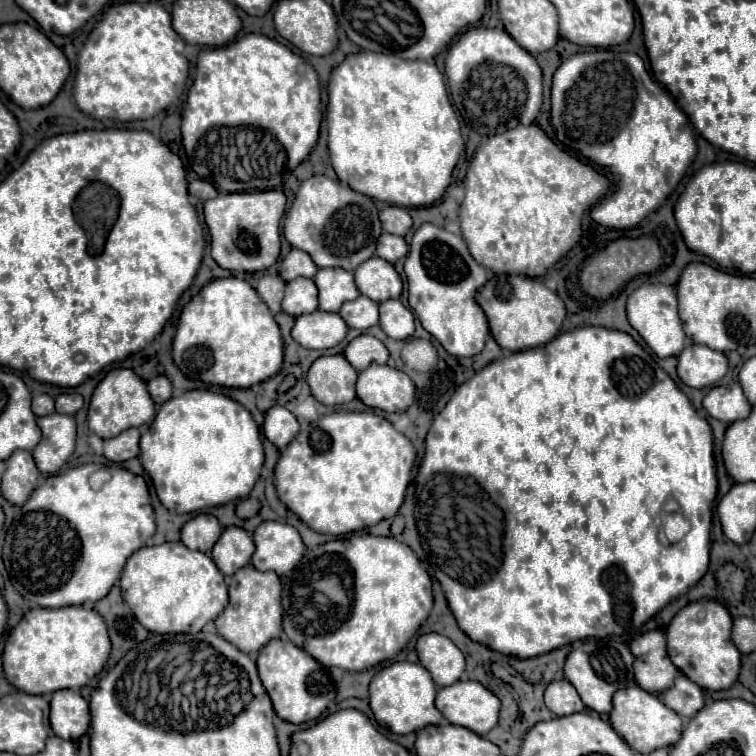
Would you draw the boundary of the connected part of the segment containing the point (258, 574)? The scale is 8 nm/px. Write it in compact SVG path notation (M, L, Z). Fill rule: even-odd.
M251 565L239 569L231 577L229 585L229 605L215 619L215 627L221 637L237 645L243 653L259 651L271 639L281 635L281 581L273 571L257 571Z

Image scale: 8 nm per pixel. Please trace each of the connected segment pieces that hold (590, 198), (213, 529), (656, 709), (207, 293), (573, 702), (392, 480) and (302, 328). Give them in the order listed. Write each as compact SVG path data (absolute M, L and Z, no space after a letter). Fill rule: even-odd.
M535 123L529 127L517 125L517 129L489 137L479 145L467 167L463 185L467 193L459 209L459 223L473 259L493 273L527 277L541 277L579 241L583 211L591 209L609 191L607 177L557 147Z
M197 515L185 523L181 529L181 541L189 549L197 549L201 553L211 553L213 545L217 543L223 527L213 515Z
M639 685L619 689L613 695L613 711L609 713L609 721L613 729L629 743L629 747L641 755L651 753L653 749L675 745L683 731L681 717L669 707L665 707L665 703L657 695L643 691Z
M235 276L219 278L183 307L173 339L173 361L189 379L247 389L281 369L283 339L269 307L247 281Z
M567 679L555 681L555 683L551 683L547 687L547 691L545 691L545 705L557 717L565 717L569 713L585 711L585 705L583 705L581 697L577 695L575 687Z
M345 411L323 415L317 423L301 429L281 451L275 467L275 489L283 505L291 509L307 527L325 535L345 535L395 517L411 479L415 449L411 441L373 411Z
M313 311L295 319L291 337L305 349L331 349L347 335L347 325L339 313Z

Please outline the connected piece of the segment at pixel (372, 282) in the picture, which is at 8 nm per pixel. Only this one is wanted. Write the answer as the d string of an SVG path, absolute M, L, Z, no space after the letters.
M371 257L355 269L355 283L361 295L381 303L387 299L399 299L403 283L391 263L381 257Z

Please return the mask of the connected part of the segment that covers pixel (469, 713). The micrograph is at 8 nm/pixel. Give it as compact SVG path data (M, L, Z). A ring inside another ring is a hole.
M457 681L437 691L435 707L451 725L467 727L485 737L497 725L501 703L481 683Z

